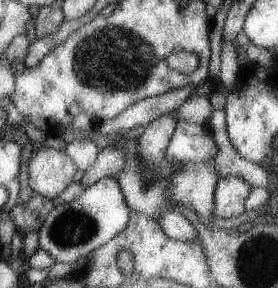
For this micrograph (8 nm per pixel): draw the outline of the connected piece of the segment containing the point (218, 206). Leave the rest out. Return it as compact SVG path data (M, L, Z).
M222 176L214 194L214 216L233 218L246 211L245 199L252 186L240 176Z

